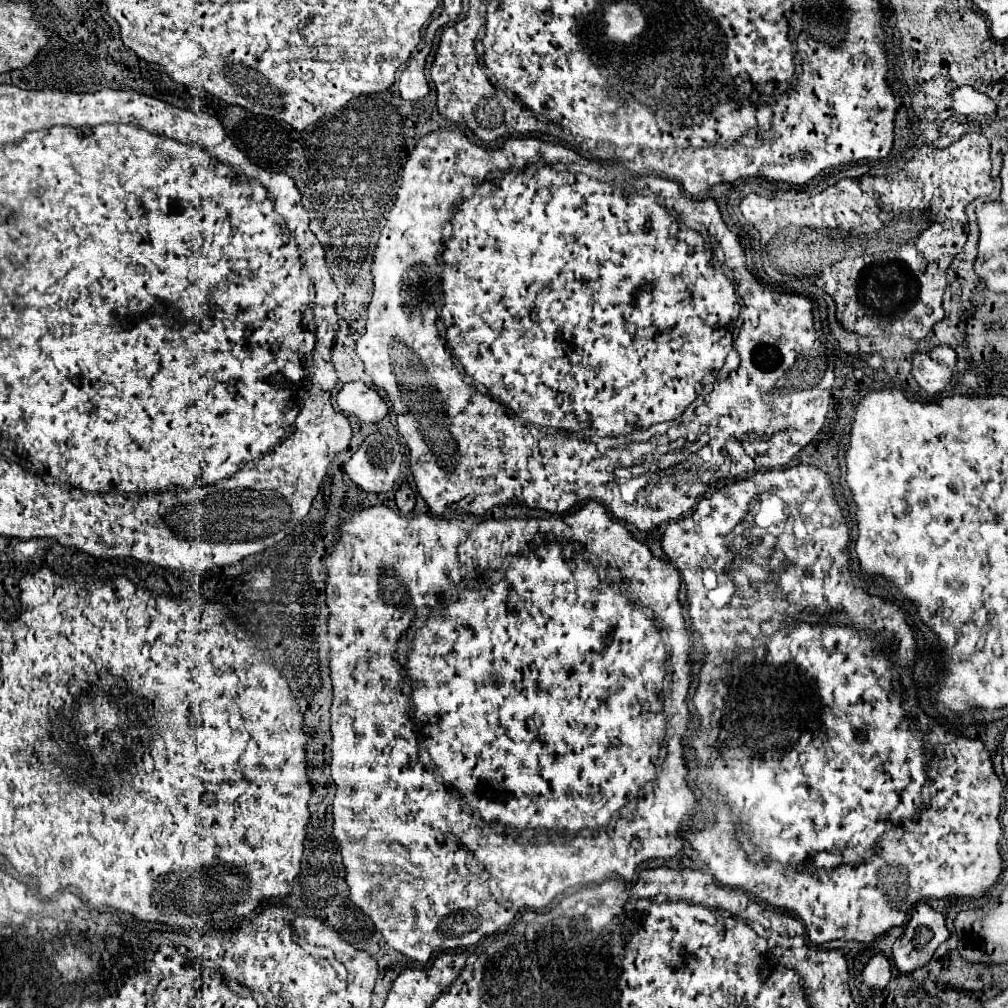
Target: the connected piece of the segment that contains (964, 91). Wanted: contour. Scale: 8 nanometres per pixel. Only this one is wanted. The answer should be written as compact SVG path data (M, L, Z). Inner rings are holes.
M963 86L953 92L953 110L957 110L959 114L965 114L965 116L969 116L969 114L983 114L989 118L997 116L995 102L989 96L973 90L971 86Z

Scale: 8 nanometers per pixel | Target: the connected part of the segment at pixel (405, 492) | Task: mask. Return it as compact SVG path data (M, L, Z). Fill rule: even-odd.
M403 484L403 486L397 490L395 502L397 502L397 506L399 506L399 510L401 510L403 514L409 514L409 512L413 510L413 506L415 506L415 496L413 496L413 492L411 492L411 488L409 488L407 484Z

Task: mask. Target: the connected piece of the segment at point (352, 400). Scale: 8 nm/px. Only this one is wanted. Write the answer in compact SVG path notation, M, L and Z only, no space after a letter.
M349 382L337 394L339 410L345 416L355 416L361 424L379 424L387 416L387 404L377 390L363 382Z

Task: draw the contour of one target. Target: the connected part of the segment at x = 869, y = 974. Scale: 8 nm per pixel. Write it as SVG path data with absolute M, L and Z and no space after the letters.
M875 954L863 968L863 984L869 988L885 988L891 978L889 960L883 954Z

